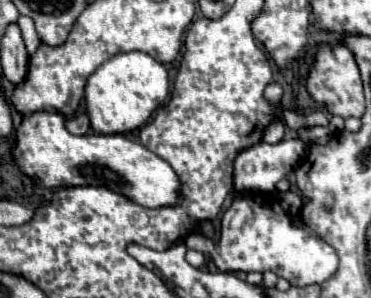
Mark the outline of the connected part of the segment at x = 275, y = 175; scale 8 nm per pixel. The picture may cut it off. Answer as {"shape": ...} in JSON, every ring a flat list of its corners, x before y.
{"shape":[[288,139,280,141,276,145,260,141,258,145,252,145,250,149,242,149,238,157,234,159,234,189,238,193,272,193,276,189,276,183,284,179,302,159,306,145,302,139]]}

